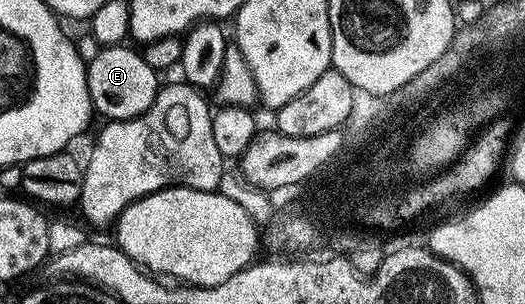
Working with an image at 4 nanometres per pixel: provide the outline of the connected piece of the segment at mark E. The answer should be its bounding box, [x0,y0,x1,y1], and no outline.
[87,45,162,122]

